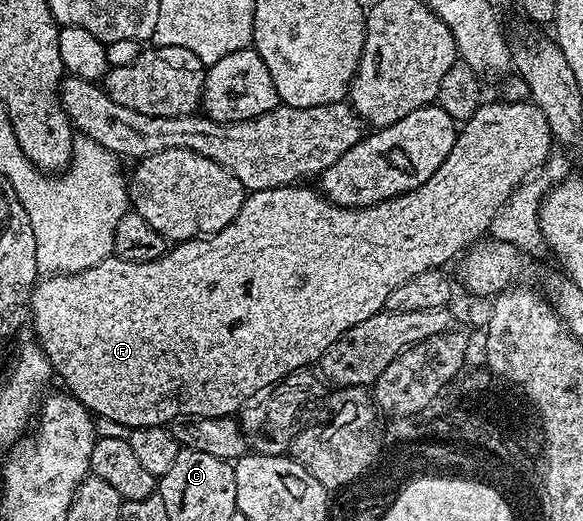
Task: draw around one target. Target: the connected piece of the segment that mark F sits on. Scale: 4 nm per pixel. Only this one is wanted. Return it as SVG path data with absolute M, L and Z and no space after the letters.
M532 100L496 101L482 101L476 112L458 129L455 144L451 152L447 152L447 160L439 164L435 176L431 176L427 184L406 194L370 206L337 206L329 201L320 189L313 187L312 190L311 187L305 186L309 184L254 190L246 193L235 220L231 220L227 228L204 238L193 238L189 242L170 245L165 254L155 260L128 262L110 256L83 272L42 277L33 287L27 306L31 314L33 310L33 330L37 333L35 341L45 353L45 359L49 361L52 373L56 377L57 374L61 377L61 382L65 385L62 387L74 398L79 399L90 414L97 418L115 420L115 424L123 424L130 428L164 426L174 422L176 418L228 418L236 415L245 406L248 398L255 396L255 392L281 382L287 375L297 370L312 367L321 355L327 352L327 348L331 348L331 344L335 344L335 340L339 340L339 336L347 332L347 328L355 328L355 324L363 324L367 316L375 316L380 310L384 310L387 296L391 296L391 292L395 292L395 288L399 288L403 280L411 280L411 276L419 276L419 272L448 267L447 264L453 257L456 259L458 255L490 233L495 216L501 211L506 200L512 196L513 189L538 168L544 166L546 158L551 153L547 116L539 112L539 108Z

